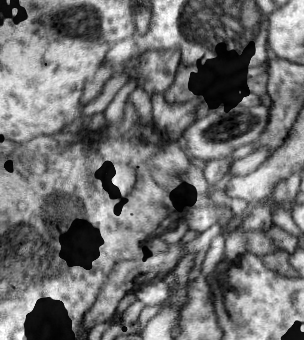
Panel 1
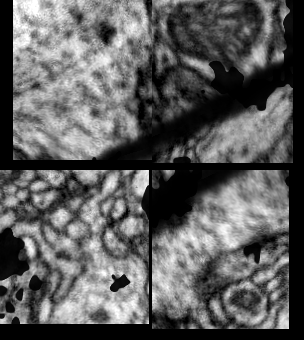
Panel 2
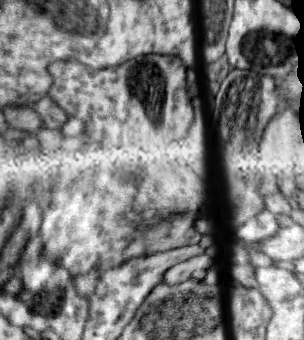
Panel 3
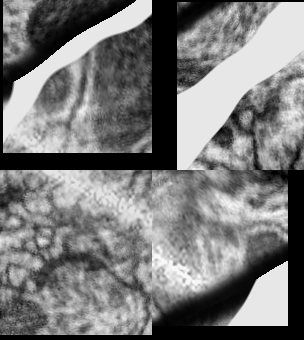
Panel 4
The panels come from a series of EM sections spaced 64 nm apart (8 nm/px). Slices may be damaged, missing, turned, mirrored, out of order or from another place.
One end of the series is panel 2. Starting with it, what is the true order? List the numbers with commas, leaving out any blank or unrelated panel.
2, 1, 4, 3

